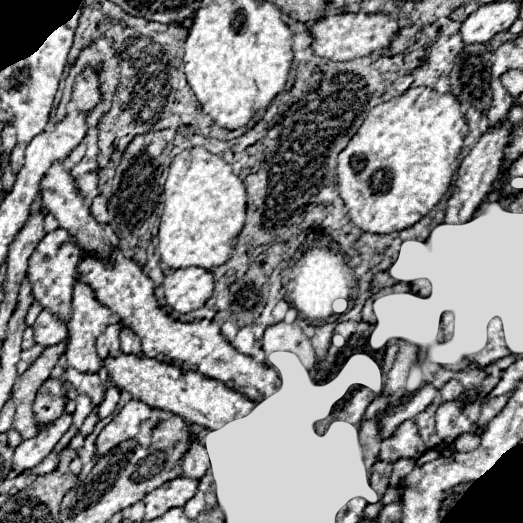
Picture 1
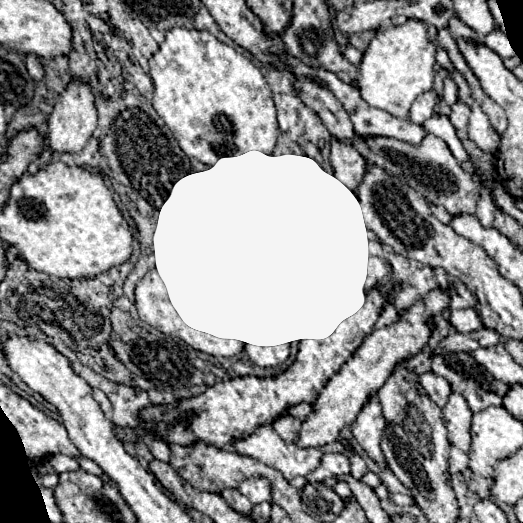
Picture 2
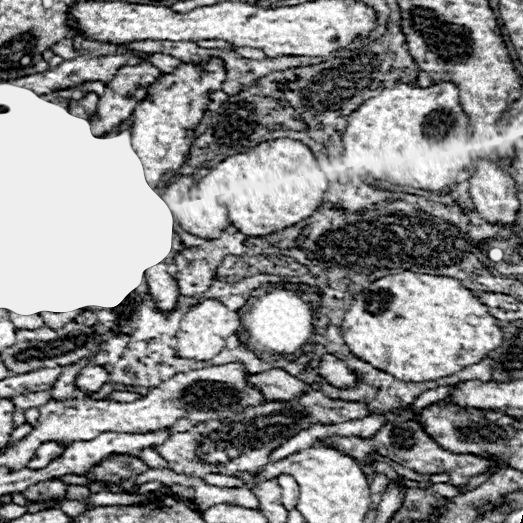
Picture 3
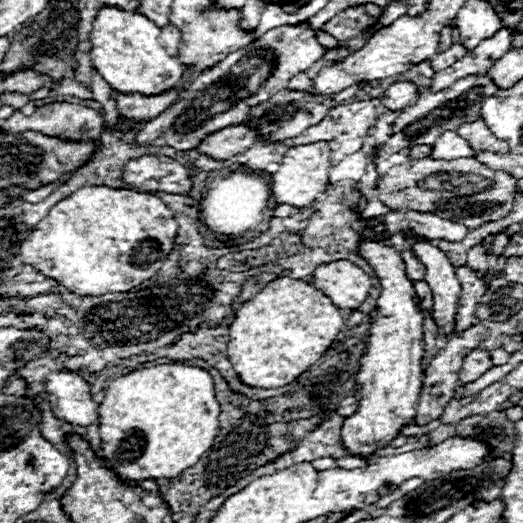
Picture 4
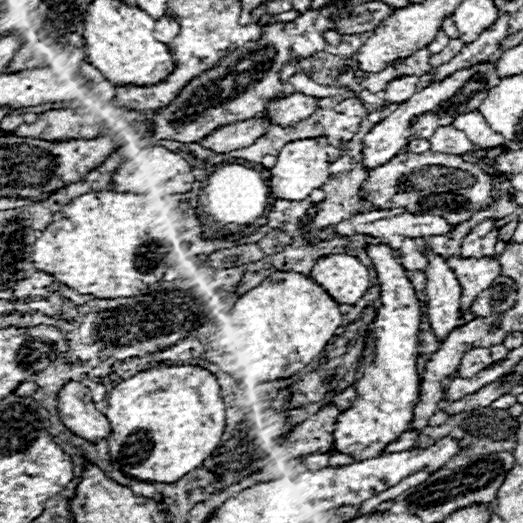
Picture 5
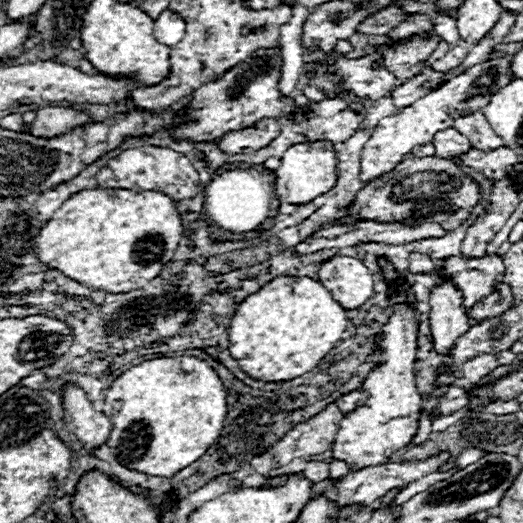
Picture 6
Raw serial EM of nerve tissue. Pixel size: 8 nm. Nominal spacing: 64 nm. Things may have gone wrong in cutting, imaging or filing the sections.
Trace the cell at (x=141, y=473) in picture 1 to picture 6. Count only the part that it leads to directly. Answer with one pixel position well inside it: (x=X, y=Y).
(x=420, y=190)

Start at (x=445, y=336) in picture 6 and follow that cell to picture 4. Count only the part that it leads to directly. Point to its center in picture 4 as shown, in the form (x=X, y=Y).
(x=440, y=275)

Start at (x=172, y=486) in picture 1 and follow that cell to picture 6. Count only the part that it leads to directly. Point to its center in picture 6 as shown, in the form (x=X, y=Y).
(x=482, y=137)

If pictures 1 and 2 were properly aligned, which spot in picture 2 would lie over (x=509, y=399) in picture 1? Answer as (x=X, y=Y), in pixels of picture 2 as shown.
(x=470, y=71)

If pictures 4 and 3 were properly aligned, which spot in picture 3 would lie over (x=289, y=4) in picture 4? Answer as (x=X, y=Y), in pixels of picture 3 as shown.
(x=167, y=498)

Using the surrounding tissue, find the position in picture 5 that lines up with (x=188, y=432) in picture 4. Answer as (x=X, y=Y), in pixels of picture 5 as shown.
(x=191, y=437)

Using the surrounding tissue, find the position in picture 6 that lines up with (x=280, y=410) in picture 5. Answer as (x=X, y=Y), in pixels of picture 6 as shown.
(x=284, y=414)

